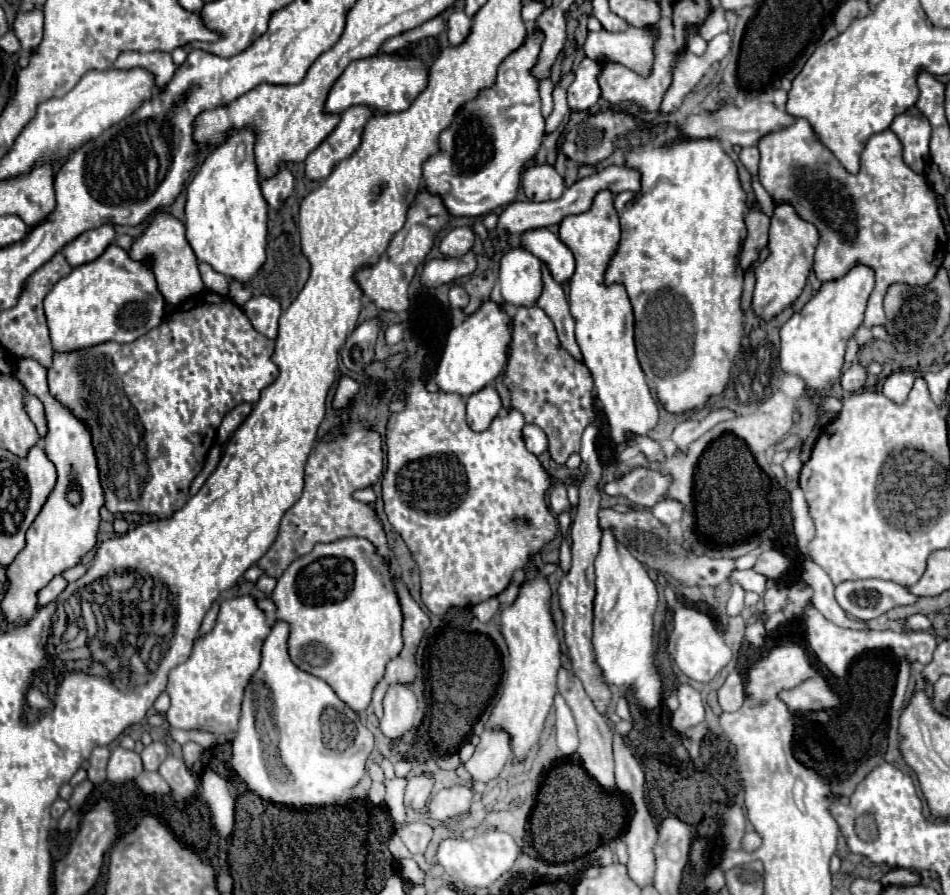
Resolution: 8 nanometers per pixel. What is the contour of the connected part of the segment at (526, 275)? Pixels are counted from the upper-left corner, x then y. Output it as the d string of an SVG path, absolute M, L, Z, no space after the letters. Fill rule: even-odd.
M524 246L508 248L500 258L498 280L508 306L532 306L542 292L540 260Z

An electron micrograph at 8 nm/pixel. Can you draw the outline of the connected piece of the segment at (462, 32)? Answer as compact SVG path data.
M452 12L448 18L448 40L452 46L460 46L472 28L472 20L464 12Z

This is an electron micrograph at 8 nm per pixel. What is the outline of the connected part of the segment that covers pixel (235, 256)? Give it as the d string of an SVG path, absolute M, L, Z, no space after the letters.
M254 128L234 130L204 158L186 188L186 236L196 258L242 284L250 282L266 260L268 204L260 190L254 144Z

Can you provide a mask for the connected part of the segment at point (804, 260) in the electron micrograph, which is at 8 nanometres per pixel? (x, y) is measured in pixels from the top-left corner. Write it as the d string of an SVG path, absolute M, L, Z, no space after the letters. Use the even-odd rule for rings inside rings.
M782 202L774 206L774 214L770 220L770 238L768 238L770 254L756 268L756 288L754 288L752 308L760 318L764 320L774 318L778 312L788 308L800 296L814 264L812 258L818 246L818 238L820 238L818 228L812 222L800 218L792 204Z

